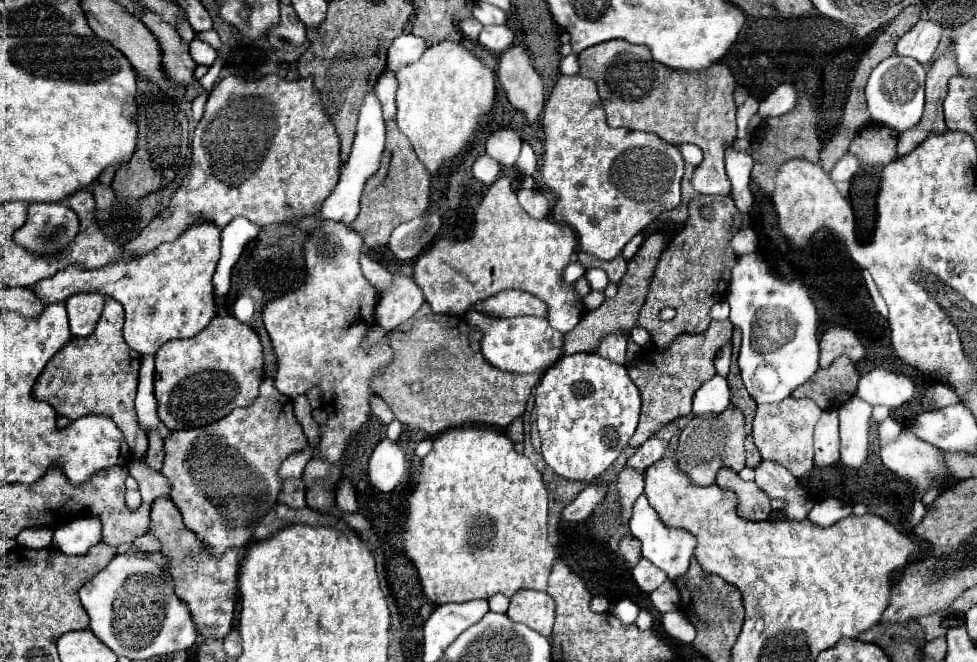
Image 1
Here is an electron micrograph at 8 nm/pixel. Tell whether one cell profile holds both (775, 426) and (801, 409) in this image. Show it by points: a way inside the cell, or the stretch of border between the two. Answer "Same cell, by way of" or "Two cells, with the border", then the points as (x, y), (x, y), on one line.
Same cell, by way of (788, 417)

